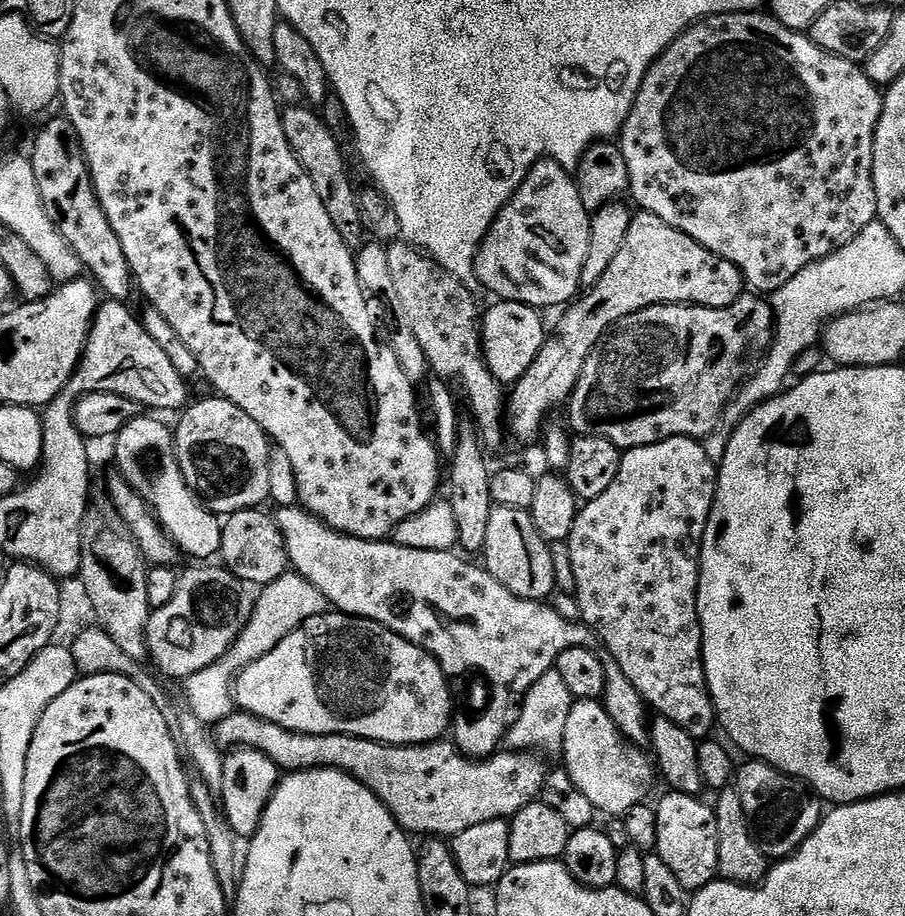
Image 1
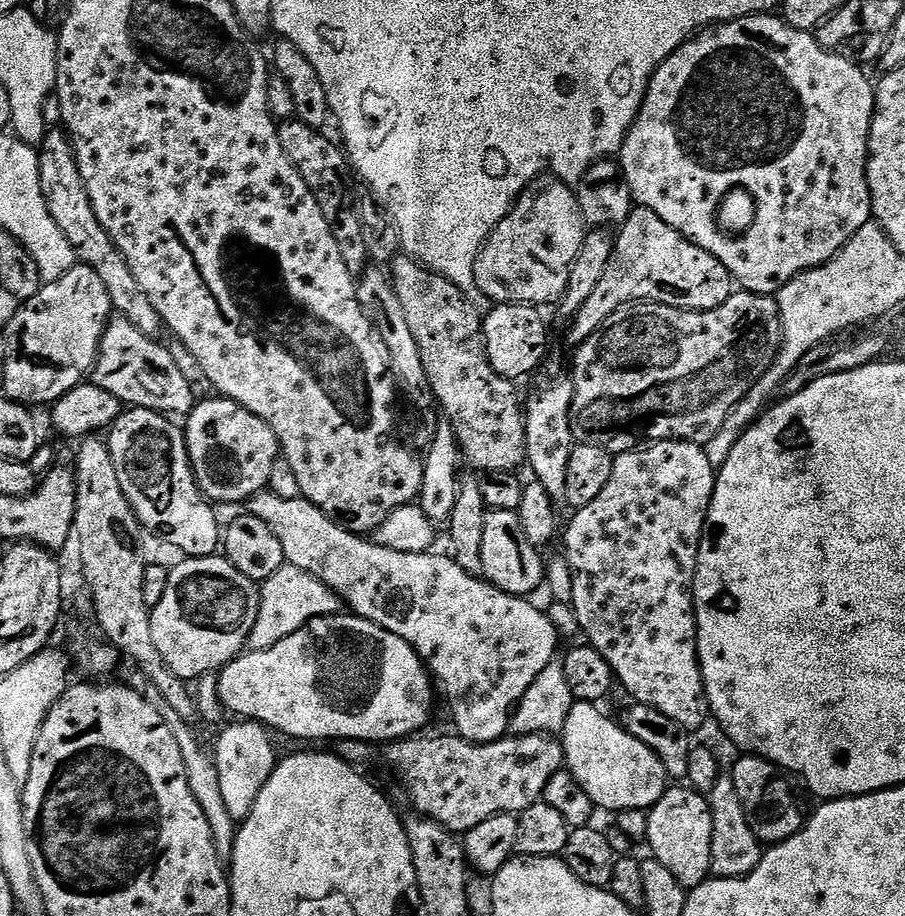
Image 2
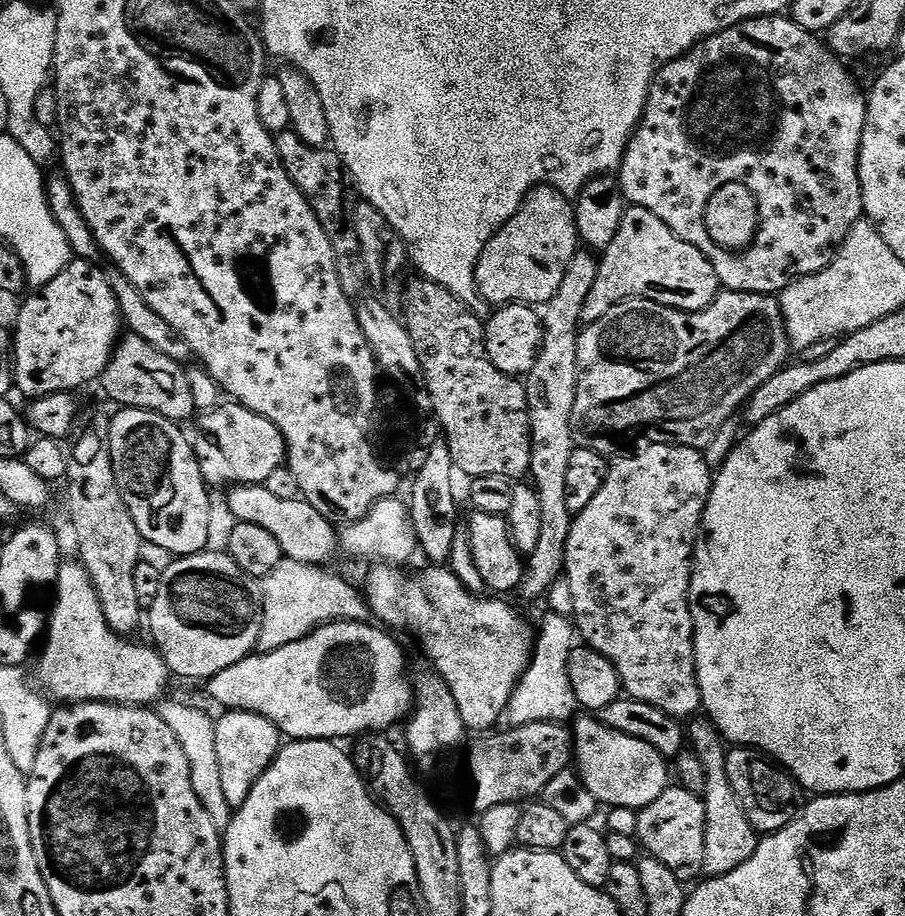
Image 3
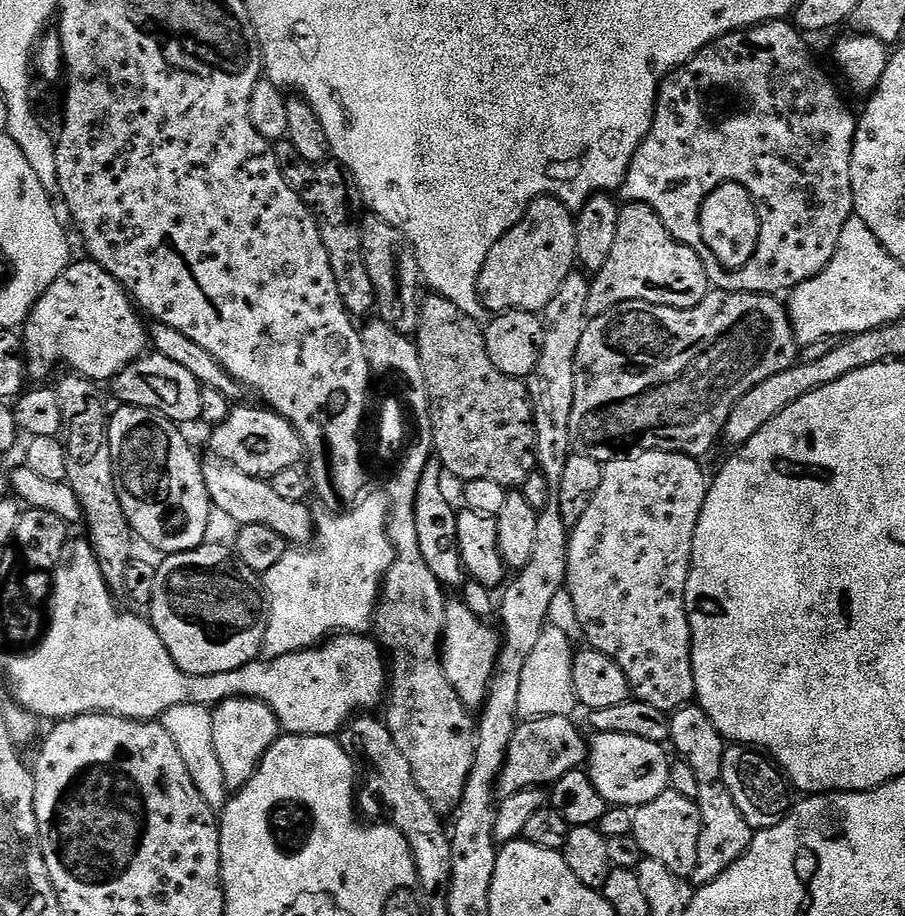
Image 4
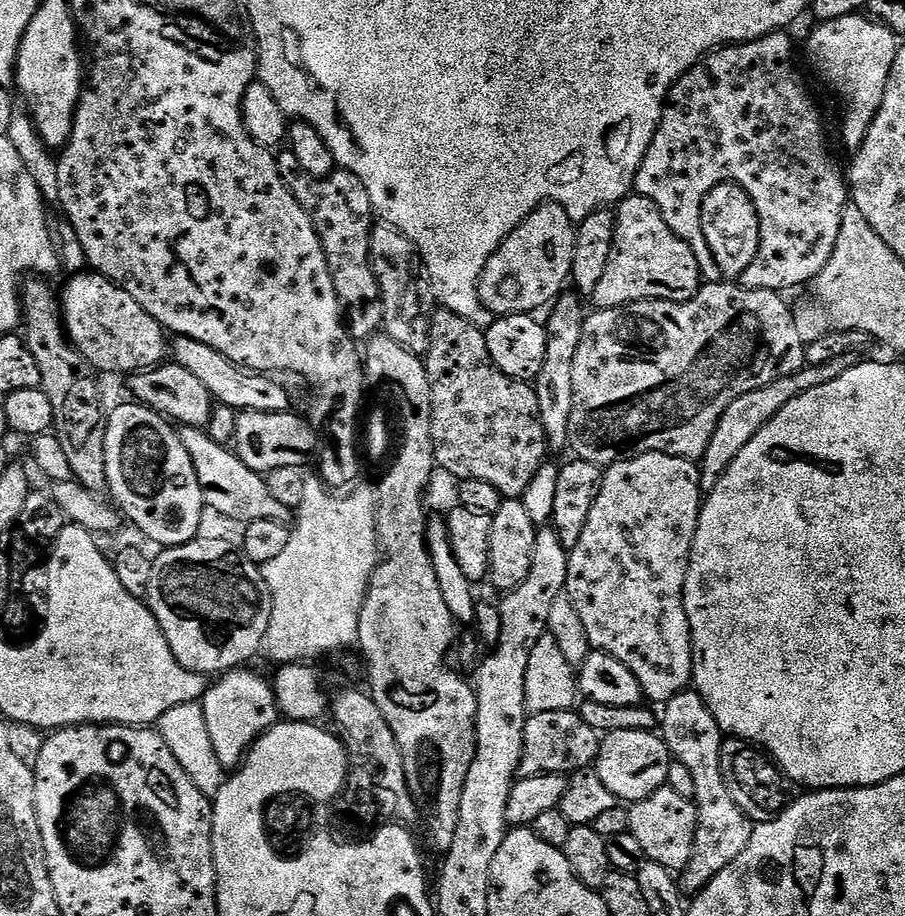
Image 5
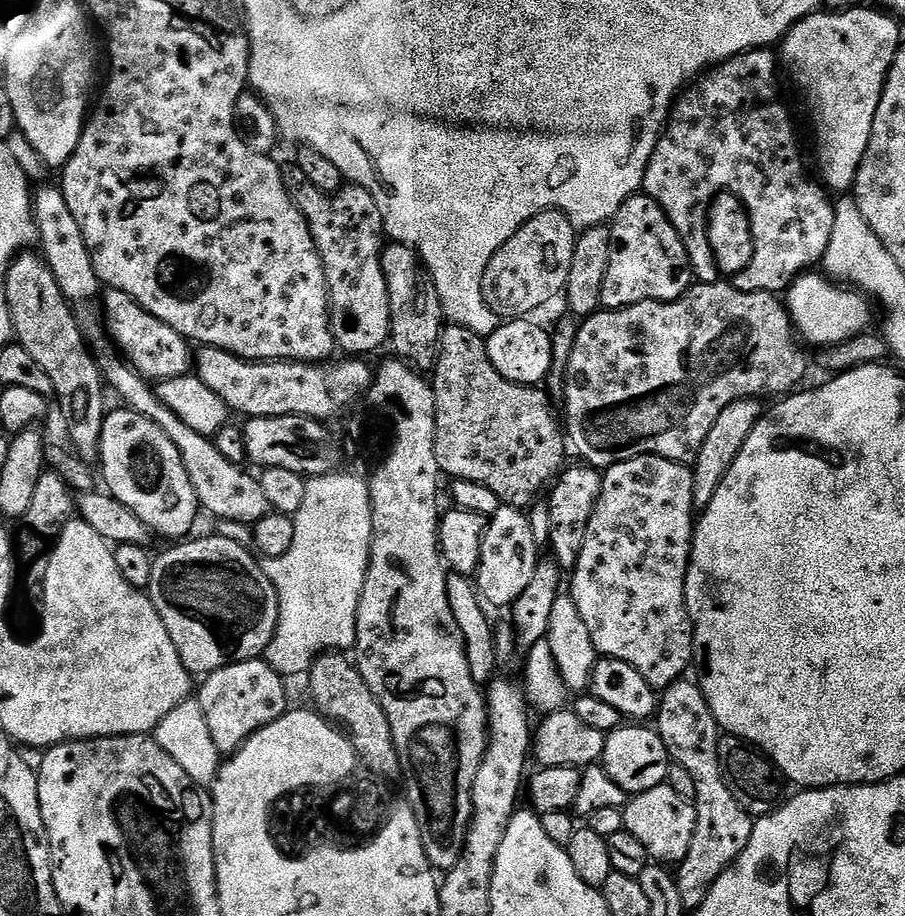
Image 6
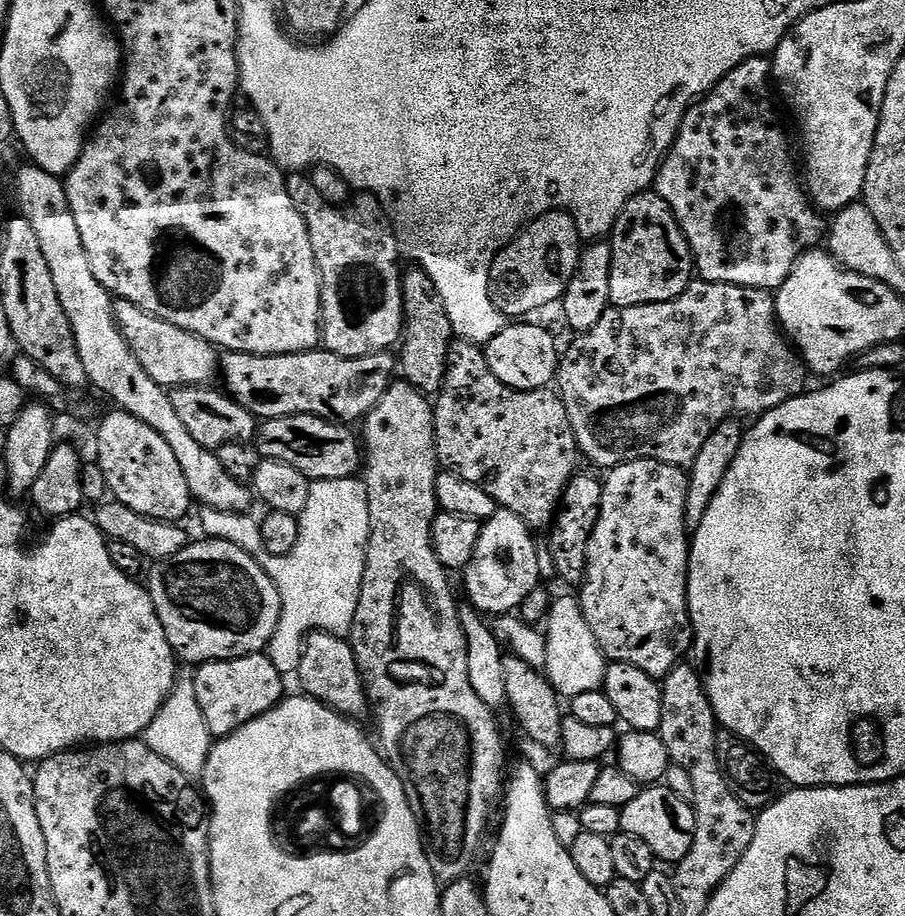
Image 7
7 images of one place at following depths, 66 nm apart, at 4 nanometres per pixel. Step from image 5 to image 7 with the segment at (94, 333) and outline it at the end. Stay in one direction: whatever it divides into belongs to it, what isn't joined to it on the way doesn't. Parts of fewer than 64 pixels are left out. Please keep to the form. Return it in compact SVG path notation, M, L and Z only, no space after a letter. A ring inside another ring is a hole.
M116 300L114 304L116 324L126 338L134 358L142 362L142 370L154 378L163 388L194 388L208 386L218 376L218 352L209 340L203 340L192 332L182 330L138 306L134 302Z

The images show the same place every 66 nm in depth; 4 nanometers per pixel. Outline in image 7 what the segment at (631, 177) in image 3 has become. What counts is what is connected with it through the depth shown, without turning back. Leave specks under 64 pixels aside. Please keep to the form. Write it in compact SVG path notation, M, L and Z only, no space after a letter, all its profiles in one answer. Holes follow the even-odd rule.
M752 56L727 72L707 96L688 109L676 141L656 171L654 191L670 206L692 251L699 279L715 284L778 289L790 278L796 259L813 251L826 236L825 217L810 203L801 181L796 181L788 140L776 125L776 112L768 93L771 74L771 63L762 56Z

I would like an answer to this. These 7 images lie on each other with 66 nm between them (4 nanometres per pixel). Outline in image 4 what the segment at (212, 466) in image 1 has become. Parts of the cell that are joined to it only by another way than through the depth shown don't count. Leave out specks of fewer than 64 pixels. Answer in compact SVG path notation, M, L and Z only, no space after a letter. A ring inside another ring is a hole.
M233 407L226 422L215 425L212 432L211 455L234 465L242 474L261 478L270 478L286 466L294 466L305 459L304 443L298 430L286 418L267 407L239 408Z

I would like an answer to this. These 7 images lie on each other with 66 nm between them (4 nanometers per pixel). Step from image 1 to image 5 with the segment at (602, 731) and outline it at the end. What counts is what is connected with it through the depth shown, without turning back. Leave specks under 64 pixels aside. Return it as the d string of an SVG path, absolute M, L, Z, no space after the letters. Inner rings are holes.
M620 730L607 733L600 743L596 772L617 801L633 804L667 785L671 756L664 740L654 732Z

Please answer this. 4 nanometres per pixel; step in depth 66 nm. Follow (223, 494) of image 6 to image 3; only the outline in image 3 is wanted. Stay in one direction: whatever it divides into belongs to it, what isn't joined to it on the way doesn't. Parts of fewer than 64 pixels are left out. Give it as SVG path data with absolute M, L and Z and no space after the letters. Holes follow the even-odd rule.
M242 484L233 487L228 494L228 508L233 516L231 519L242 524L262 526L262 530L274 534L287 559L303 564L331 565L331 560L336 556L336 548L338 552L338 532L332 529L335 528L333 521L318 514L318 510L314 510L308 500L277 498L262 484Z

